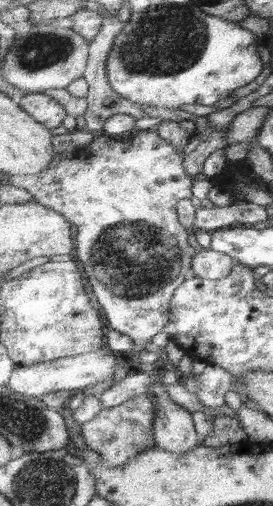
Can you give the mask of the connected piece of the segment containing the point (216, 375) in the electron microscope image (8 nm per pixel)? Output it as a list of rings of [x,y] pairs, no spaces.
[[[208,364],[199,376],[201,392],[198,398],[200,403],[215,411],[222,408],[226,405],[226,394],[234,389],[234,378],[236,377],[224,368]]]

